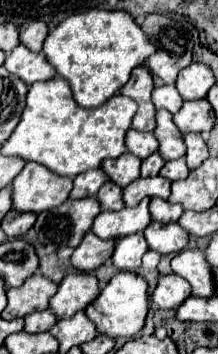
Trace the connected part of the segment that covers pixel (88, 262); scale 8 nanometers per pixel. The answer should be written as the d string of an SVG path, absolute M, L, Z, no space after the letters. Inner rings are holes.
M92 231L84 235L80 245L74 249L70 263L80 271L92 271L110 259L114 251L114 241L102 241Z

